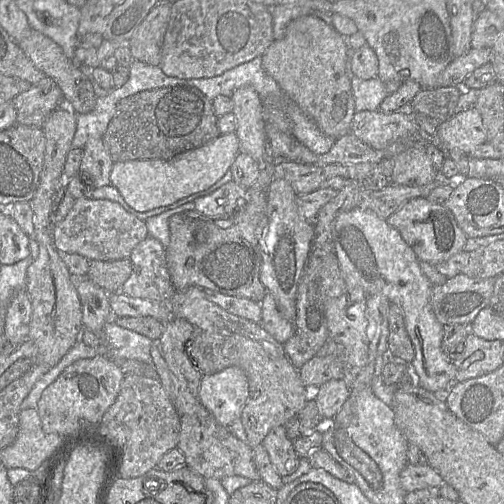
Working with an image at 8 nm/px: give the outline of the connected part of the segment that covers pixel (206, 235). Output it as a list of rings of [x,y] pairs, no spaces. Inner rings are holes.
[[[266,160],[262,163],[257,180],[246,190],[244,205],[232,215],[208,216],[196,210],[187,210],[169,218],[170,242],[166,247],[166,263],[176,291],[199,287],[205,291],[246,298],[256,303],[262,301],[267,290],[260,281],[261,233],[265,225],[267,191],[274,179],[274,168],[274,160]]]

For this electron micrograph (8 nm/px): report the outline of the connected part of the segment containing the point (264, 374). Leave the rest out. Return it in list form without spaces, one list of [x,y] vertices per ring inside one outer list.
[[[196,331],[188,355],[202,375],[216,374],[228,367],[237,366],[244,371],[248,380],[248,398],[241,412],[246,443],[254,448],[260,445],[269,431],[286,423],[301,411],[312,391],[306,388],[289,359],[274,357],[254,340],[228,331]]]

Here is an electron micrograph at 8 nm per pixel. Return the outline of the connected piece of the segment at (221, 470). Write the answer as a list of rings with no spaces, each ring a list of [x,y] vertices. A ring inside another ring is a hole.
[[[180,416],[177,449],[185,457],[185,466],[205,479],[235,475],[232,453],[196,417]]]

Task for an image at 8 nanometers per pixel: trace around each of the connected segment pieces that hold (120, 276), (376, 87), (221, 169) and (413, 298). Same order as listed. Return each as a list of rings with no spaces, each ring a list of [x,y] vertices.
[[[129,258],[114,261],[90,260],[87,276],[107,293],[121,292],[132,269]]]
[[[349,59],[347,61],[347,74],[351,79],[355,110],[378,110],[382,101],[389,94],[385,83],[378,77],[366,80],[354,76],[349,69]]]
[[[235,132],[220,134],[203,146],[167,160],[116,162],[111,169],[110,184],[119,191],[131,208],[138,212],[147,212],[211,187],[224,177],[239,152],[239,141]]]
[[[360,207],[338,214],[333,225],[335,253],[340,271],[349,285],[360,287],[367,295],[381,293],[390,303],[396,304],[402,311],[406,331],[414,347],[414,359],[409,368],[417,384],[433,393],[451,388],[455,381],[456,367],[451,358],[442,350],[444,325],[438,321],[430,304],[432,284],[421,272],[419,260],[412,249],[406,244],[400,233],[390,226],[386,219],[378,217],[374,212]]]

